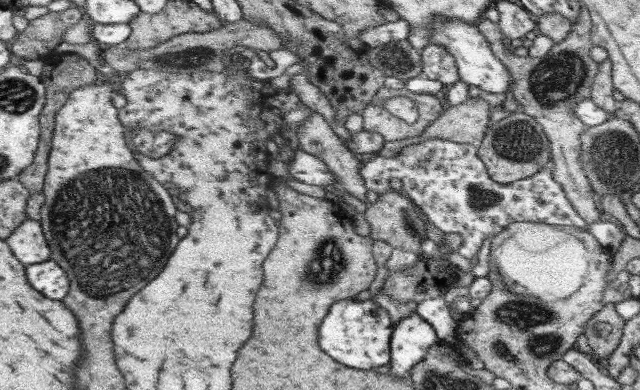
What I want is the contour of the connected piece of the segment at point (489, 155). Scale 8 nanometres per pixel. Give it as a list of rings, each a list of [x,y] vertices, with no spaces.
[[[514,112],[494,123],[479,144],[479,156],[496,182],[512,184],[532,177],[551,162],[551,141],[540,122],[526,112]]]

